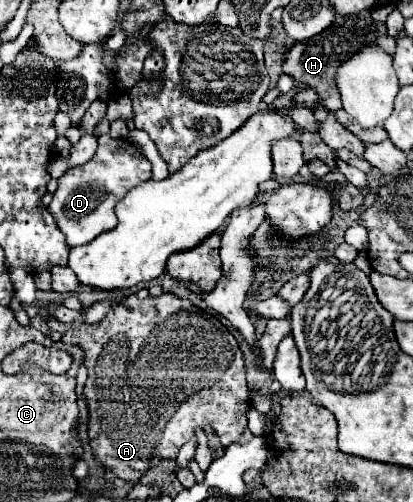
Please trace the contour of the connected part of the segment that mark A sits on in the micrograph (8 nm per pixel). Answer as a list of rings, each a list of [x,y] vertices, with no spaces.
[[[171,293],[137,299],[127,295],[99,325],[79,325],[63,333],[63,339],[79,345],[85,353],[87,383],[85,399],[89,407],[89,441],[95,461],[123,481],[135,481],[163,459],[175,459],[181,445],[195,435],[195,427],[213,427],[225,447],[239,441],[247,427],[251,393],[245,381],[243,353],[235,337],[217,317],[199,313],[187,299]]]

